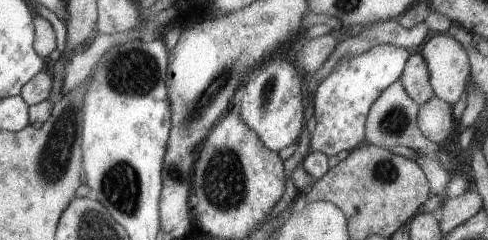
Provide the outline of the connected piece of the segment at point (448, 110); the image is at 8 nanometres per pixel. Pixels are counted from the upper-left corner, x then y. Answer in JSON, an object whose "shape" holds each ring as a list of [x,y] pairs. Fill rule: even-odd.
{"shape":[[[437,95],[426,104],[419,106],[417,117],[420,131],[433,142],[442,143],[454,127],[453,107]]]}

